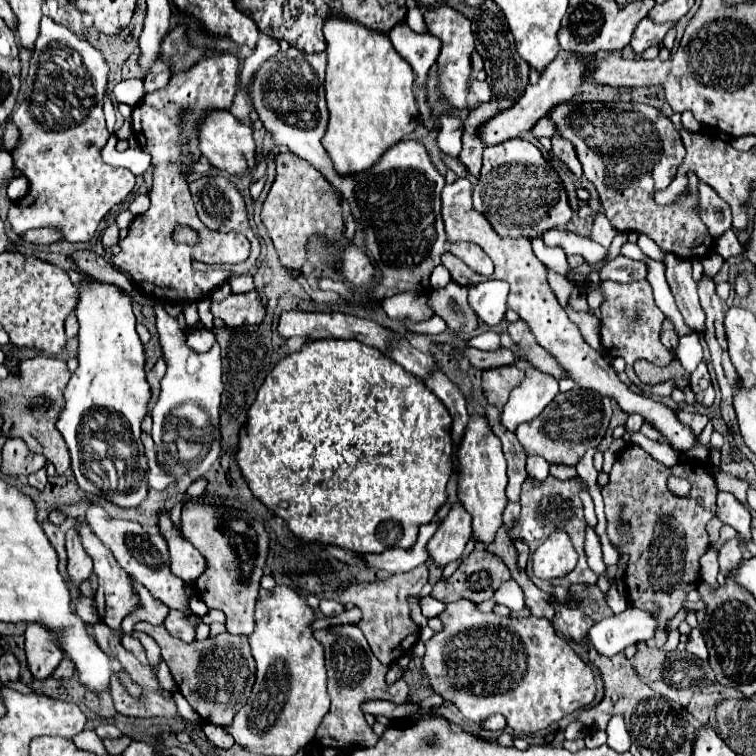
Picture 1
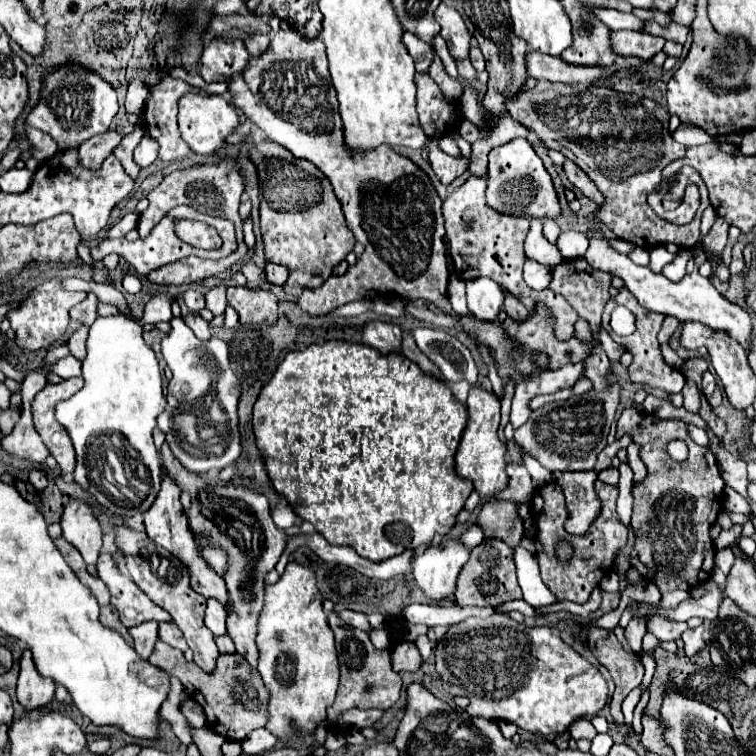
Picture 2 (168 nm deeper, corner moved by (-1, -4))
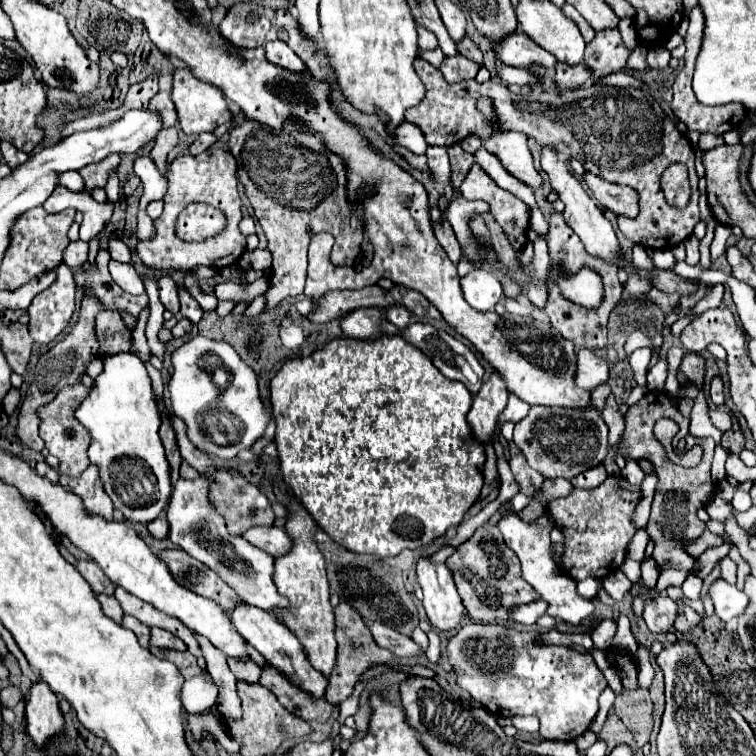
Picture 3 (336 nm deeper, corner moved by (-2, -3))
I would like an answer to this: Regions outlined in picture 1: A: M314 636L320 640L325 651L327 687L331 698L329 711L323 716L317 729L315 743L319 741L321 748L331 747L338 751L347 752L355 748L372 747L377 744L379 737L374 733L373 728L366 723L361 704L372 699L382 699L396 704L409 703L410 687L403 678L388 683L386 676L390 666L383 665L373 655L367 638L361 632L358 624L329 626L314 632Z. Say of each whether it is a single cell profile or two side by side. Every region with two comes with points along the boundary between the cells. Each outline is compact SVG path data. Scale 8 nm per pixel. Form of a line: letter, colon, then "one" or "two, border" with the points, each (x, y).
A: one

